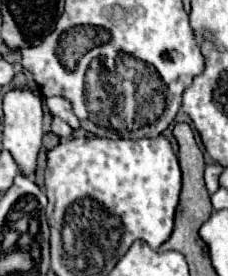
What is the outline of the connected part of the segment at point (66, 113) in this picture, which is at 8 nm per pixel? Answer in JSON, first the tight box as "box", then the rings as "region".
{"box":[45,96,79,128],"region":[[[51,96],[51,98],[45,98],[45,104],[47,108],[51,110],[53,116],[59,116],[61,120],[65,120],[71,128],[79,128],[79,118],[73,114],[73,106],[67,98],[61,98],[61,96]]]}

